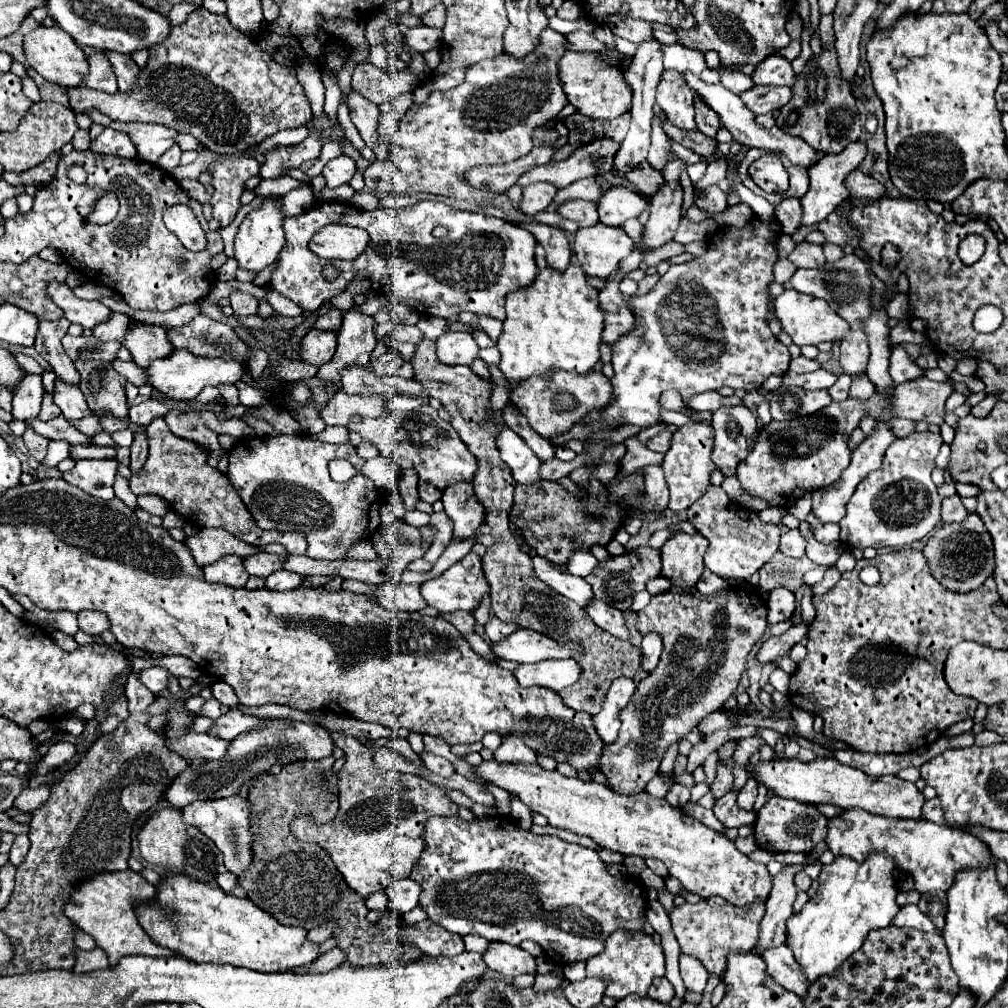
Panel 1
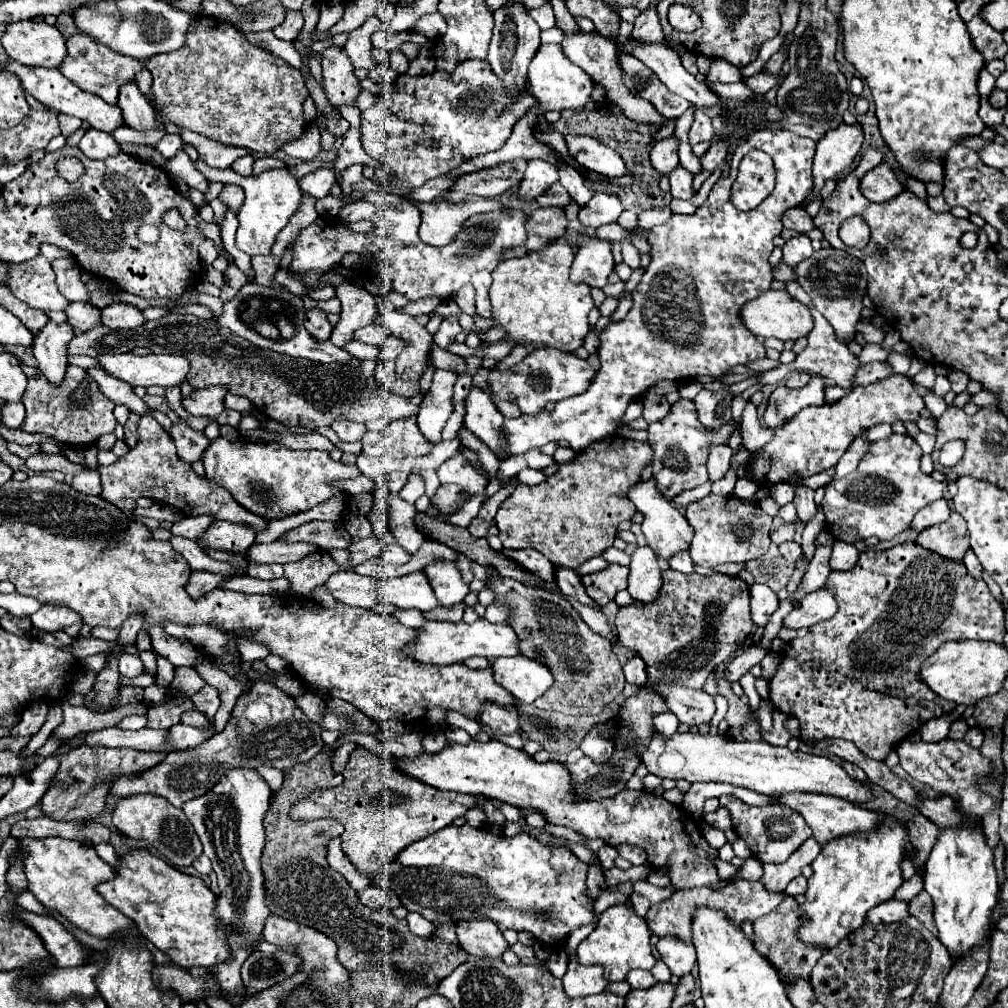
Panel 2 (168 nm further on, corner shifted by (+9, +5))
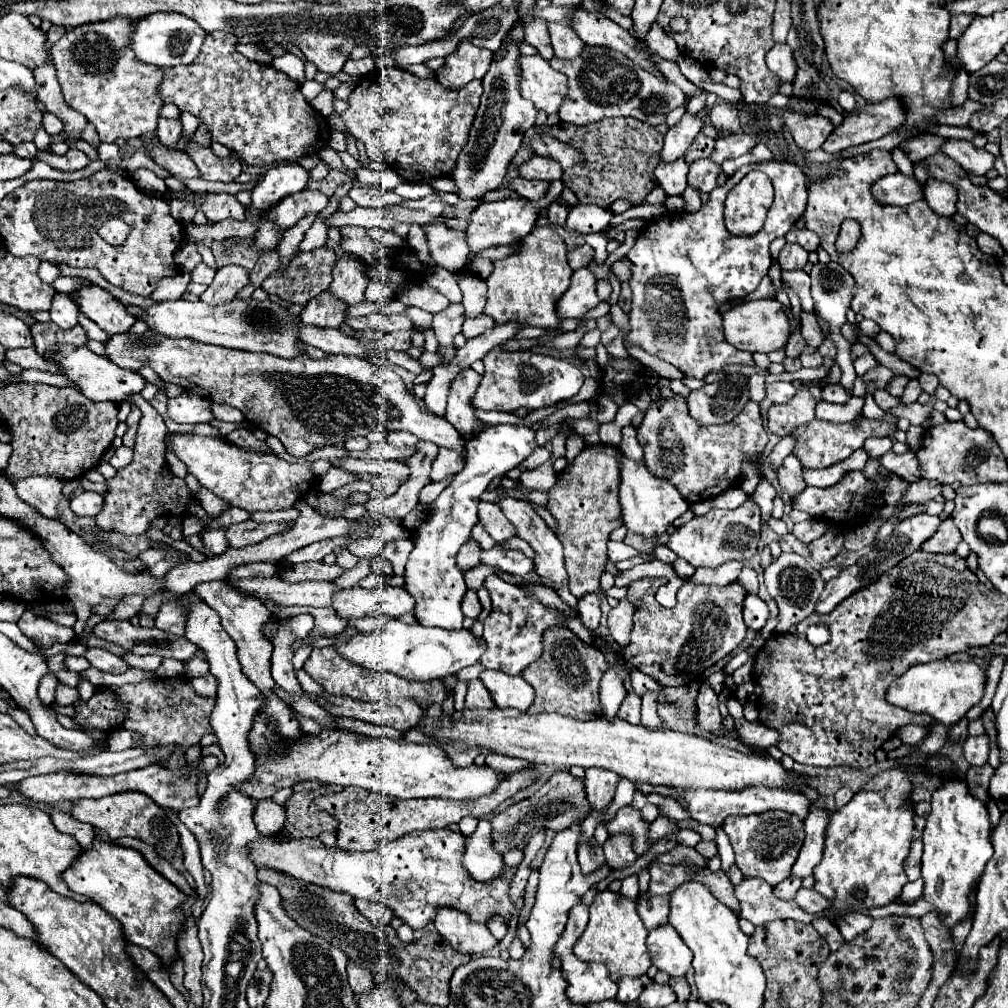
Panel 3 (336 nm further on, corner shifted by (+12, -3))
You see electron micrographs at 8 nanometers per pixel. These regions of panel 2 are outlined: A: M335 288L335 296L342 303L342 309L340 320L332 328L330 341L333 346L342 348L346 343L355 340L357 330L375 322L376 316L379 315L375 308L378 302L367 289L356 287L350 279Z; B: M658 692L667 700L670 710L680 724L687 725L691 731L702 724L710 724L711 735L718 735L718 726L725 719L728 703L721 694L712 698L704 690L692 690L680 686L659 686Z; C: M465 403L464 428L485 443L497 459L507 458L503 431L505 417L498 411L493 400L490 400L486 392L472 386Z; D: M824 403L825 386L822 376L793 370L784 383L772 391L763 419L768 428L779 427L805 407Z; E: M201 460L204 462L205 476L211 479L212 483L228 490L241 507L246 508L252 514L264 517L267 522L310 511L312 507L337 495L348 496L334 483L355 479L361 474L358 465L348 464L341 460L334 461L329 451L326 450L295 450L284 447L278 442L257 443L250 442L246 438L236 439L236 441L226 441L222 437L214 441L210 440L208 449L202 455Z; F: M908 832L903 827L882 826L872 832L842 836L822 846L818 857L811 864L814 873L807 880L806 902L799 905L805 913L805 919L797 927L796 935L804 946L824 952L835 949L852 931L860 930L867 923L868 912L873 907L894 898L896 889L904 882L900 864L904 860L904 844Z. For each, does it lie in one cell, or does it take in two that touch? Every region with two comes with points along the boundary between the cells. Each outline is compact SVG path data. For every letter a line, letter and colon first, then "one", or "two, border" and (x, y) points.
A: one
B: two, border (713, 698), (714, 702), (712, 704), (715, 710), (709, 723)
C: one
D: two, border (811, 374), (809, 380), (798, 388), (792, 388), (783, 383)
E: one
F: one

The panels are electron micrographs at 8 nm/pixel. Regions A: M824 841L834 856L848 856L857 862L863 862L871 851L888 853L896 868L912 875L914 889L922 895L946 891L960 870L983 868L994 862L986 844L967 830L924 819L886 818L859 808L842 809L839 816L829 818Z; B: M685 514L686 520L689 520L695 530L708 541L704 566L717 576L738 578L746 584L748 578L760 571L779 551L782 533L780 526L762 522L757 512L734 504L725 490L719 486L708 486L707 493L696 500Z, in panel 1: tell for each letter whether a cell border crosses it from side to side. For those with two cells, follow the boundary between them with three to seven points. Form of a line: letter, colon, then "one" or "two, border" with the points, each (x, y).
A: one
B: one

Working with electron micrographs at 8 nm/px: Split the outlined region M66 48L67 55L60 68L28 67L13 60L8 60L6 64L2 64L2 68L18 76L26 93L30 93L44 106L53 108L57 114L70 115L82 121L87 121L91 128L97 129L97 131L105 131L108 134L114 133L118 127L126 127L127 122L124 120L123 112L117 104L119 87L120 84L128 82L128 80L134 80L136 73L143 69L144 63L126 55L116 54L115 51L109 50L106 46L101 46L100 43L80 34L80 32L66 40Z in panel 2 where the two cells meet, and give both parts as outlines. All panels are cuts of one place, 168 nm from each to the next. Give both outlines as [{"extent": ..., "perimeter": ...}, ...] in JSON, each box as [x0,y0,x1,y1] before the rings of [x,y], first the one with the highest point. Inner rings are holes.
[{"extent":[59,32,144,105],"perimeter":[[[80,32],[66,40],[66,48],[67,55],[59,68],[62,75],[78,85],[83,91],[98,95],[112,105],[117,104],[120,84],[134,80],[136,73],[144,67],[143,62],[126,55],[116,54],[115,51],[109,50],[106,46],[101,46],[100,43],[80,34]]]},{"extent":[2,60,127,134],"perimeter":[[[8,60],[6,64],[2,64],[2,68],[18,76],[26,93],[30,93],[44,106],[53,108],[57,114],[70,115],[82,121],[87,121],[91,128],[97,129],[97,131],[105,131],[108,134],[114,133],[118,127],[127,126],[123,112],[118,107],[118,104],[112,105],[98,97],[98,95],[83,91],[78,85],[72,83],[70,79],[64,77],[59,68],[28,67],[13,60]]]}]

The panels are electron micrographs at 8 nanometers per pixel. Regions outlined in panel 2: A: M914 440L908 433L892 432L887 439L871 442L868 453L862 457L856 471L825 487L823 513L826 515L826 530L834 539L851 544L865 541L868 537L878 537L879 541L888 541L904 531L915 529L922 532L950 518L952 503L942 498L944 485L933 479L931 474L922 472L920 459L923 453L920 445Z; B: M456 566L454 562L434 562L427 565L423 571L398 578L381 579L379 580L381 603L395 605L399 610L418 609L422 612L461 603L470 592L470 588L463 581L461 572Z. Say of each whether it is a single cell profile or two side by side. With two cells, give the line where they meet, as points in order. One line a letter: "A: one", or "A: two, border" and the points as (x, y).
A: two, border (941, 498), (933, 500), (924, 506), (911, 520), (911, 528)
B: two, border (424, 570), (431, 588), (441, 606)

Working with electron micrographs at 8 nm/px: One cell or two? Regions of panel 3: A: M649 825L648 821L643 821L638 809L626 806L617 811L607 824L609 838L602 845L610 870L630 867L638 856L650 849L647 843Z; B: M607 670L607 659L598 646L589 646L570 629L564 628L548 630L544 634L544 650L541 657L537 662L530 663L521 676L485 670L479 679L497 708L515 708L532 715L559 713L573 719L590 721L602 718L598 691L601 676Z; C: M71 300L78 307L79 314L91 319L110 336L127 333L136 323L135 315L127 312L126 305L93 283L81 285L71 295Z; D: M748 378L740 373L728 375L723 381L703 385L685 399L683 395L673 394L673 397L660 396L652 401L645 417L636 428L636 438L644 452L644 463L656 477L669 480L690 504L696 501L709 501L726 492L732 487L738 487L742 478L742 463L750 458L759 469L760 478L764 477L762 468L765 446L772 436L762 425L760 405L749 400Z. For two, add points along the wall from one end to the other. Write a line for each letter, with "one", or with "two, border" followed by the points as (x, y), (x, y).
A: two, border (609, 834), (628, 832), (633, 838), (632, 849), (638, 855)
B: two, border (519, 676), (534, 691), (532, 702), (526, 711)
C: one
D: two, border (686, 399), (689, 413), (700, 424), (707, 425), (730, 421), (749, 400)

